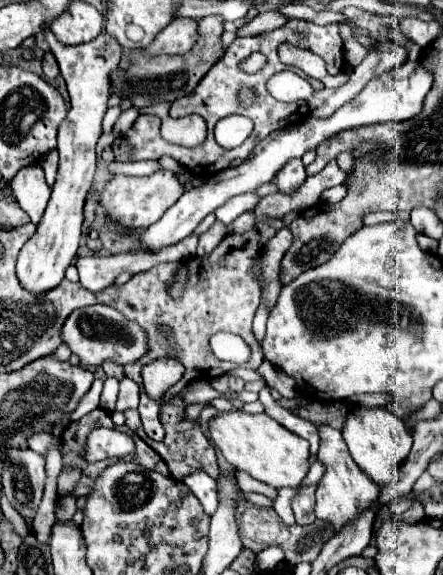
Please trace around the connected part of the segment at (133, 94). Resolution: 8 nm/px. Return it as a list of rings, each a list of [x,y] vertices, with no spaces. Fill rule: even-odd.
[[[206,16],[198,22],[198,40],[190,52],[182,56],[156,56],[148,58],[144,50],[132,52],[132,64],[128,72],[114,72],[112,74],[112,90],[122,98],[130,98],[134,108],[144,108],[158,102],[174,102],[176,98],[188,96],[196,84],[204,78],[204,74],[212,68],[212,64],[220,62],[226,48],[222,44],[224,32],[224,18],[222,16]]]

